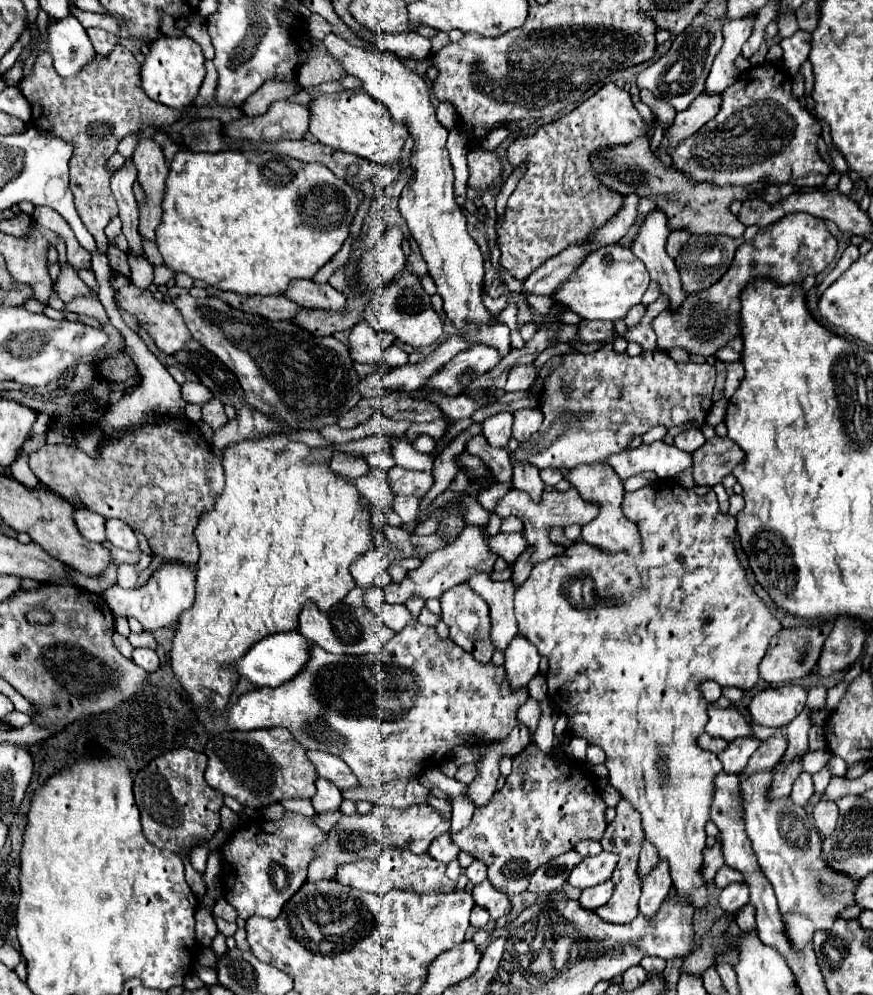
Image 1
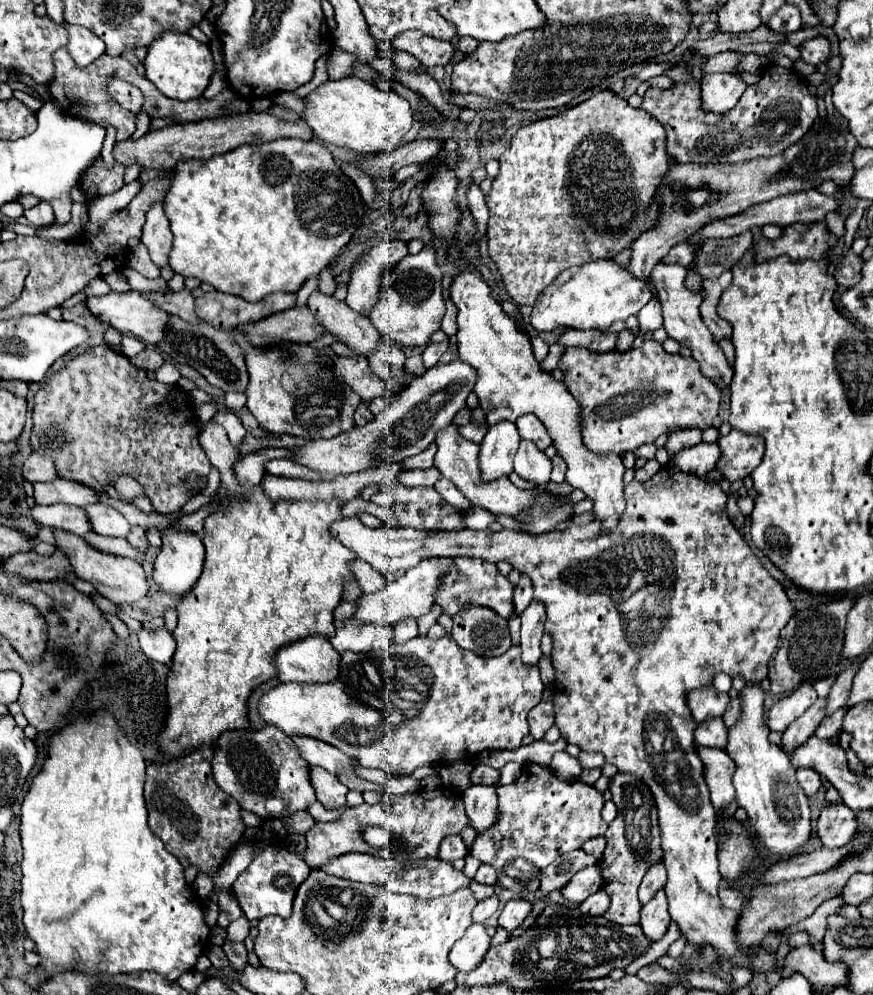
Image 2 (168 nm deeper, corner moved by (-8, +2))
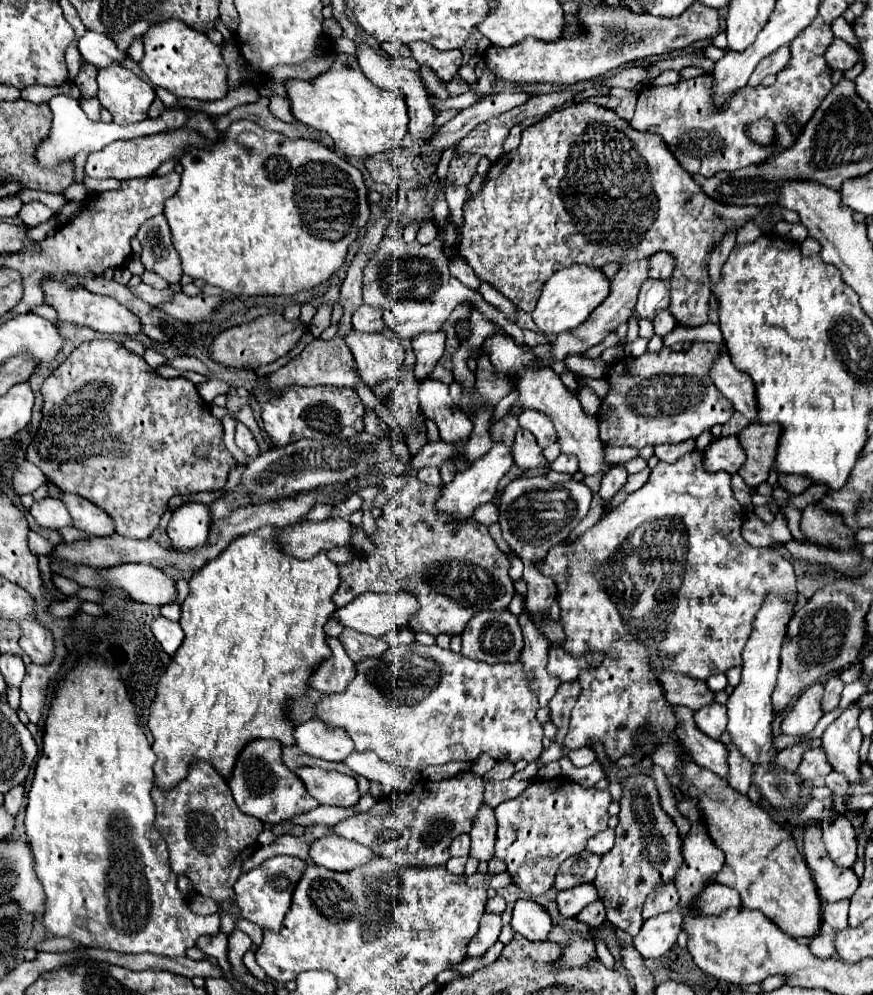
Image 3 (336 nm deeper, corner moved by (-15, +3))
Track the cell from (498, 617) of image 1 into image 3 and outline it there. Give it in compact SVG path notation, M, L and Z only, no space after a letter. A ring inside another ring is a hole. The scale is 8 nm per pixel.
M404 474L396 478L388 478L384 482L384 488L388 492L388 502L382 508L382 516L376 520L378 530L372 538L374 550L370 554L360 554L348 564L340 564L340 586L334 594L334 604L340 608L348 602L352 602L356 596L364 592L378 592L378 594L396 594L400 590L408 594L416 594L420 602L420 610L408 620L408 626L414 632L428 632L432 636L438 634L462 634L466 622L480 610L506 610L512 596L514 596L514 582L508 576L510 558L502 554L488 534L488 526L476 522L474 518L468 518L458 524L450 524L448 518L438 514L434 510L434 502L440 496L438 486L422 484L414 474ZM478 570L486 574L484 582L478 578Z

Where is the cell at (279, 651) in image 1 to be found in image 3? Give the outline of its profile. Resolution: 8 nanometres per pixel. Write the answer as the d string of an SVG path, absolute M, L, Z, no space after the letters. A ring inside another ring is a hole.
M329 637L328 645L332 650L332 658L324 660L320 668L312 674L310 686L324 694L334 694L344 690L352 682L356 670L354 670L354 662L348 658L338 638Z

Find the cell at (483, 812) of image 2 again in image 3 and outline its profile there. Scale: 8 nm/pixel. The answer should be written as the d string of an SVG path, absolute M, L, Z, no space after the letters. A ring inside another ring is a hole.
M488 804L480 808L478 820L472 826L470 836L472 836L470 856L488 862L492 858L492 848L496 844L496 818L494 818L494 810Z

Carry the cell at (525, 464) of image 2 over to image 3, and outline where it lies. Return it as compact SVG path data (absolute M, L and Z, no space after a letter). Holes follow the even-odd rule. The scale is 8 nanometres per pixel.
M518 428L516 434L514 434L512 458L520 468L536 468L536 466L546 464L546 460L542 456L542 450L536 444L536 438L532 436L532 432L528 432L524 428Z

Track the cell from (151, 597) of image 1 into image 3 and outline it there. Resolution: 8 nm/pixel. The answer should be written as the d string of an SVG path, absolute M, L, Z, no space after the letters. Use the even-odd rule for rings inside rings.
M184 502L172 512L172 520L166 530L174 548L194 550L206 542L210 524L212 516L206 504Z

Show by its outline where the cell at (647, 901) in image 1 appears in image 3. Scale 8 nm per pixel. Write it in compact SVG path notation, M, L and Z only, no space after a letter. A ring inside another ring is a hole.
M672 910L668 914L658 914L644 922L638 936L632 938L634 948L642 954L642 958L660 958L664 956L676 942L682 928L680 910Z

